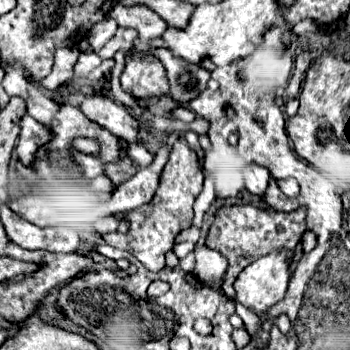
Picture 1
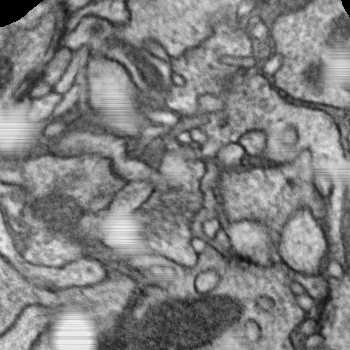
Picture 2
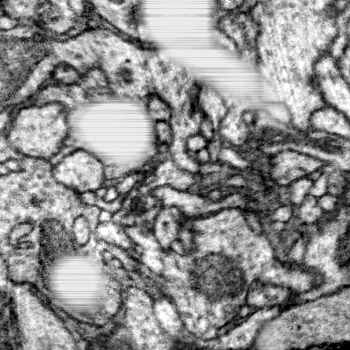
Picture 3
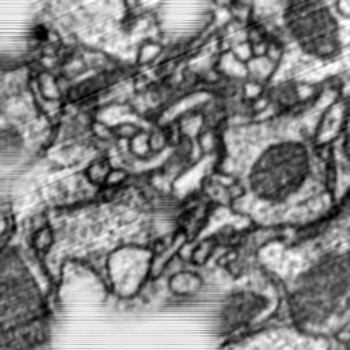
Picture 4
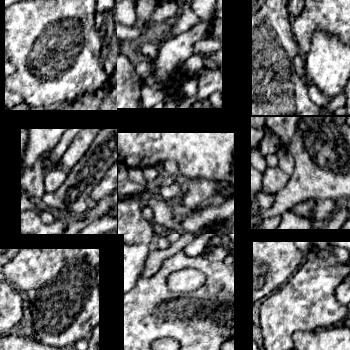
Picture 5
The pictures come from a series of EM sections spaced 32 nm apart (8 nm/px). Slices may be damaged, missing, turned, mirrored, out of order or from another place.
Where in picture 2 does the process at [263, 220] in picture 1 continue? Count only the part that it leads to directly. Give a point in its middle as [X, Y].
[269, 196]

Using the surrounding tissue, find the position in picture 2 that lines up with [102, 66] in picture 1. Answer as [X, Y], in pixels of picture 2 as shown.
[62, 100]

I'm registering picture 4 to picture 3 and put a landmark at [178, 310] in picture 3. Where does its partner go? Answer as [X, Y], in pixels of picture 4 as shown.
[292, 222]

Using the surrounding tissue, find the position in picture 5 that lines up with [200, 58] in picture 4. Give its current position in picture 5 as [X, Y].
[103, 187]

